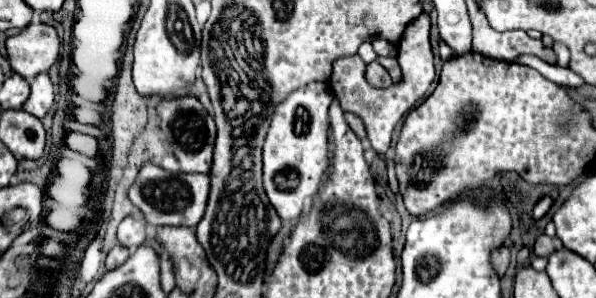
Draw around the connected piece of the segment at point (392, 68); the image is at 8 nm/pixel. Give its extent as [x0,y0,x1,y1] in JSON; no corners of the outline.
[377,57,401,81]

